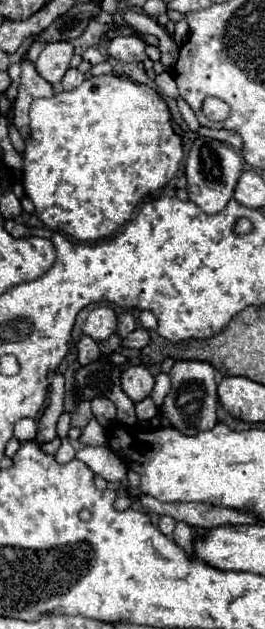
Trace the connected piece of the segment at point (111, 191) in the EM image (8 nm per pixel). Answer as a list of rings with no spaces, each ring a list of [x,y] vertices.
[[[116,76],[86,78],[76,90],[58,92],[30,104],[30,138],[24,148],[24,192],[36,208],[36,216],[54,230],[92,242],[110,236],[126,224],[144,194],[168,184],[182,160],[182,138],[172,130],[172,116],[164,100],[144,84],[132,84]]]

